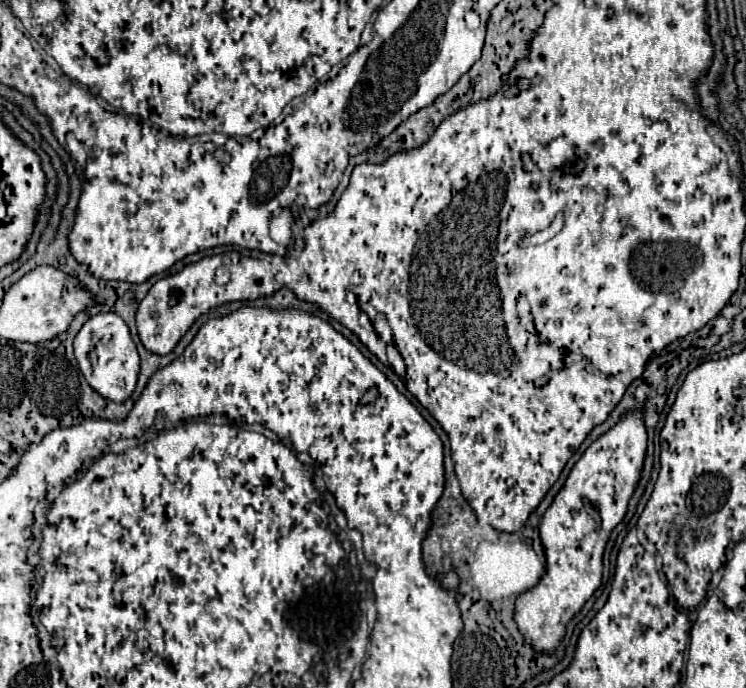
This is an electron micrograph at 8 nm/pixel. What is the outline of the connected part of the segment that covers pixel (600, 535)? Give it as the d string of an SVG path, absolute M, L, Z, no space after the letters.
M641 409L627 411L607 433L593 441L571 469L563 489L545 511L539 537L545 549L545 575L535 587L517 595L515 623L525 643L537 651L555 655L565 637L567 623L601 585L603 551L611 531L627 515L647 453L647 427Z

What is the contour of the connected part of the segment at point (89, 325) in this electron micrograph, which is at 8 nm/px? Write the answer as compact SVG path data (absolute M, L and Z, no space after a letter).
M97 313L89 317L87 323L81 327L81 331L75 335L73 347L81 373L85 373L87 383L93 389L97 389L99 395L121 403L133 393L137 385L137 373L139 373L139 355L135 343L129 337L129 327L119 315Z

